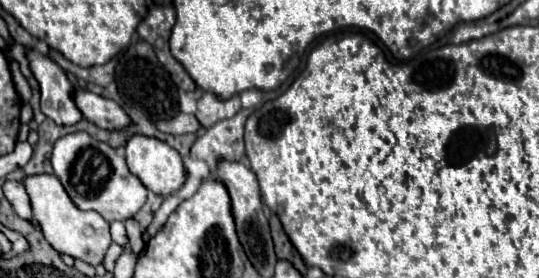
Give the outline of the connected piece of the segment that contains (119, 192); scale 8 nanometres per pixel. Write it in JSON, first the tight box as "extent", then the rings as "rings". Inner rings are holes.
{"extent":[52,133,148,221],"rings":[[[72,133],[72,135],[58,139],[54,145],[54,151],[52,151],[52,167],[54,167],[56,177],[62,181],[64,189],[68,191],[70,199],[84,211],[88,211],[88,209],[98,211],[106,221],[126,221],[126,219],[134,217],[140,211],[140,207],[146,203],[148,189],[140,183],[140,179],[136,175],[132,175],[128,171],[124,155],[120,155],[108,143],[92,139],[88,133]]]}

